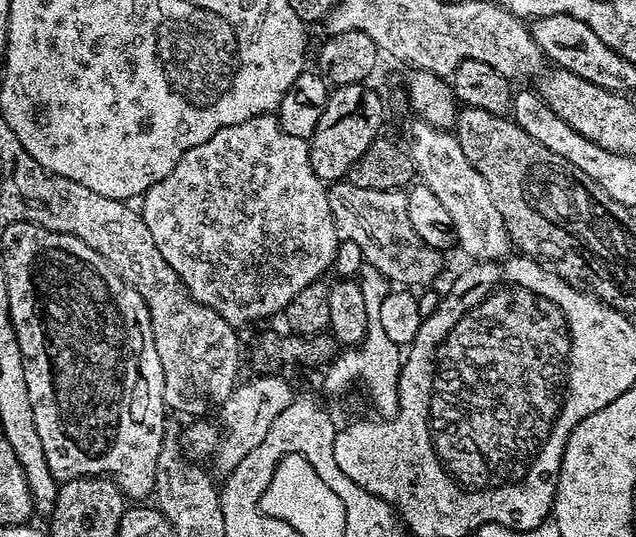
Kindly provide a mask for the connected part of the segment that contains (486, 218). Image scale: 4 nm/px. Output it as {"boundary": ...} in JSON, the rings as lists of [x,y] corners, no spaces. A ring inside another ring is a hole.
{"boundary":[[[419,118],[409,128],[407,151],[420,181],[447,208],[456,245],[460,246],[462,252],[475,262],[504,259],[511,248],[506,223],[495,207],[483,176],[471,166],[456,135],[452,131],[433,127]]]}

